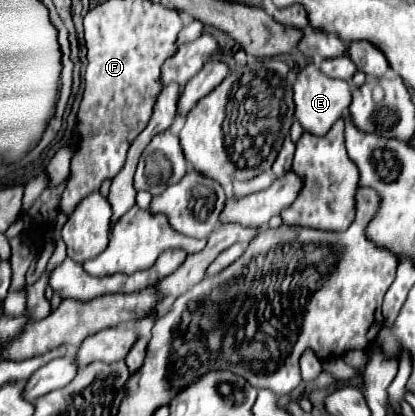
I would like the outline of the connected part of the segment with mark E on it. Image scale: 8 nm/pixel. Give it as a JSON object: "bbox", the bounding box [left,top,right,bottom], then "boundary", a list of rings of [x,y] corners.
{"bbox":[293,64,351,136],"boundary":[[[309,64],[299,72],[297,82],[293,84],[293,92],[295,92],[293,94],[295,118],[299,120],[305,132],[315,134],[315,136],[325,136],[331,130],[333,122],[343,118],[351,102],[351,86],[345,80],[335,80],[335,78],[321,74],[315,64]]]}

